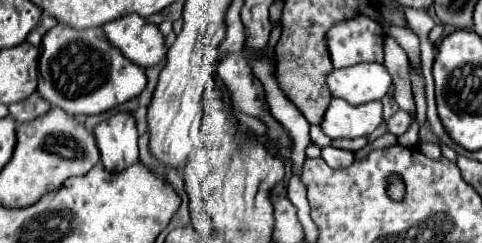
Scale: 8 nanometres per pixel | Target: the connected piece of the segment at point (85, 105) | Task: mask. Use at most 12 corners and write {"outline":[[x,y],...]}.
{"outline":[[55,25],[39,47],[37,93],[99,115],[147,85],[103,29]]}

